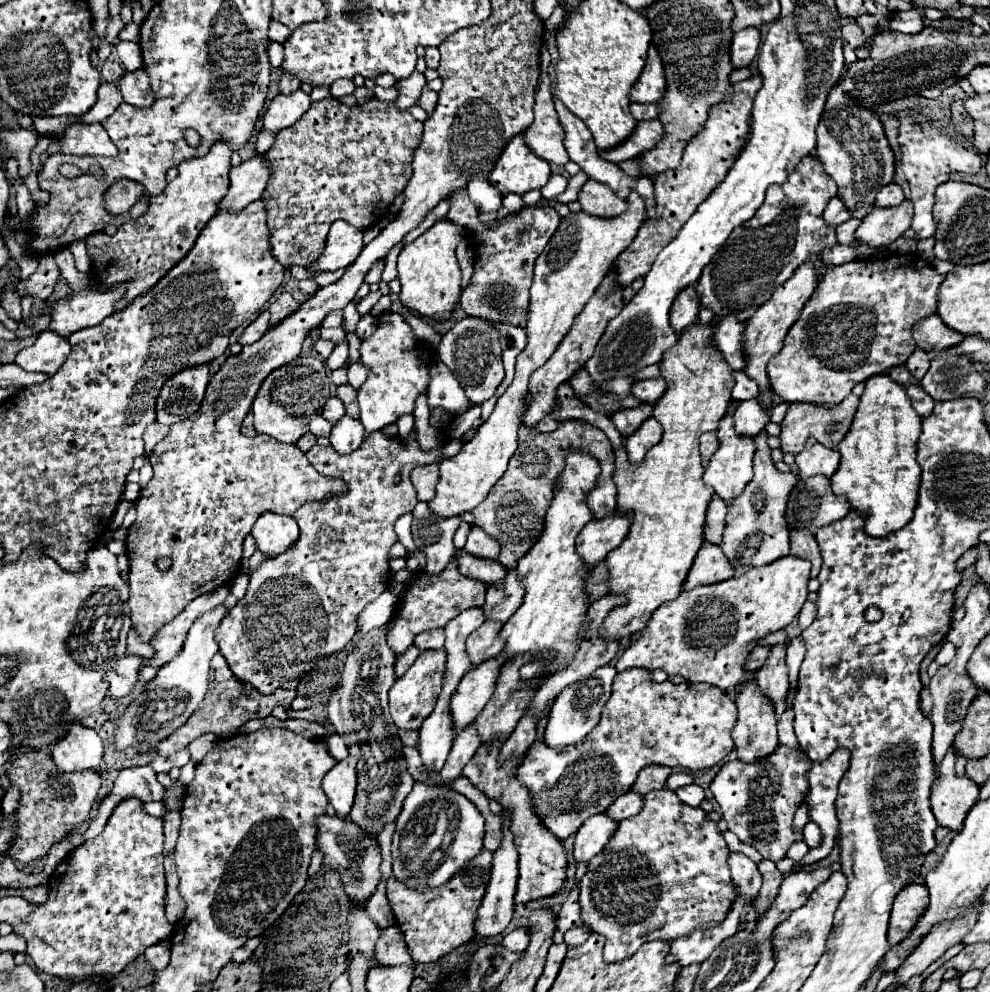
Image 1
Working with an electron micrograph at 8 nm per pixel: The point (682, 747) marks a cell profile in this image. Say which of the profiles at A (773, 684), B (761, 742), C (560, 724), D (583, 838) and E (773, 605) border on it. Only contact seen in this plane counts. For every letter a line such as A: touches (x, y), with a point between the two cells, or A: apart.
A: apart
B: touches (734, 725)
C: touches (593, 728)
D: touches (588, 818)
E: touches (708, 684)

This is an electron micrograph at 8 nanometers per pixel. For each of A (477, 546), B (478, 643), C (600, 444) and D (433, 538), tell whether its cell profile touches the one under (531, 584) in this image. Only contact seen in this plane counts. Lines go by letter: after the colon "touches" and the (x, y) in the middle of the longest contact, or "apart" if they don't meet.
A: apart
B: touches (503, 640)
C: touches (554, 489)
D: apart

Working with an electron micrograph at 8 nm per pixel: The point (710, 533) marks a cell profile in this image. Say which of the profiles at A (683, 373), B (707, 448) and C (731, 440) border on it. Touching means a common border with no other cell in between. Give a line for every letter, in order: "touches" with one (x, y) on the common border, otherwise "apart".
A: touches (705, 518)
B: apart
C: touches (721, 498)

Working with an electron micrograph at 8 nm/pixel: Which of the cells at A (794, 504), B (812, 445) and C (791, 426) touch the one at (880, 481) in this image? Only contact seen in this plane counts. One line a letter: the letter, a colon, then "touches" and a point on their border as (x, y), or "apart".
A: touches (837, 494)
B: touches (838, 463)
C: touches (850, 423)

